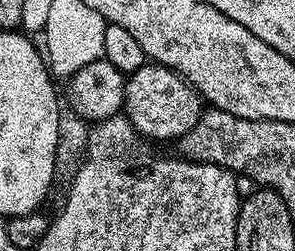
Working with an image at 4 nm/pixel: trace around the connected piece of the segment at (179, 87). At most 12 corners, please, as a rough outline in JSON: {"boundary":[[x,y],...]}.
{"boundary":[[174,69],[128,74],[134,134],[176,142],[199,123],[203,98]]}

